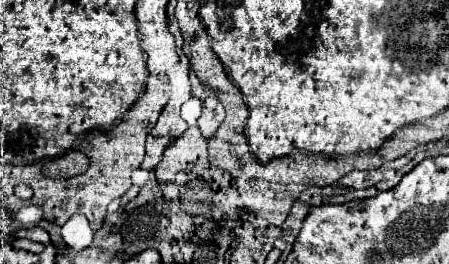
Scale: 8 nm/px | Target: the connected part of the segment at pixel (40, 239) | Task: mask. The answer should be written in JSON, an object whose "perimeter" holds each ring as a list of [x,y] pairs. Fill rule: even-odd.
{"perimeter":[[[29,229],[29,231],[19,231],[19,237],[27,239],[27,241],[33,241],[33,243],[41,243],[43,247],[51,247],[49,235],[47,235],[47,231],[43,231],[43,229]]]}

